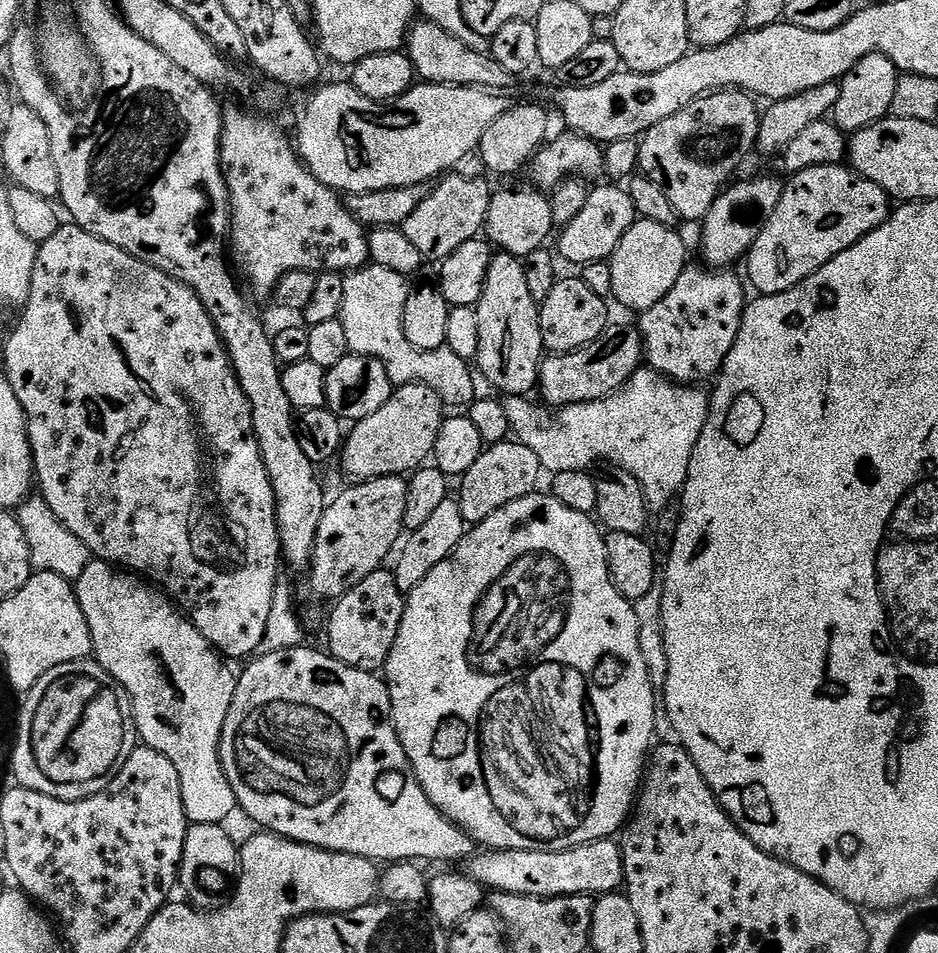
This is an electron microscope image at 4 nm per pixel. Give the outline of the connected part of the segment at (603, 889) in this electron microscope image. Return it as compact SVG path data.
M615 839L595 840L577 848L557 852L542 850L484 850L466 864L466 874L486 890L509 892L549 900L555 896L599 898L617 891L624 883L624 859Z

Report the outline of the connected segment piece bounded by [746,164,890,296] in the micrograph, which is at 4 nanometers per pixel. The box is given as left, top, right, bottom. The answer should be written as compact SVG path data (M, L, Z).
M814 166L810 170L795 173L785 183L782 198L778 206L774 206L774 214L770 214L770 218L761 223L760 233L748 250L747 283L751 287L753 284L757 288L755 291L761 296L773 296L798 286L810 274L826 266L826 262L838 258L842 250L850 250L850 246L854 246L862 238L873 235L876 228L882 226L890 215L888 204L890 205L890 197L882 189L848 166Z

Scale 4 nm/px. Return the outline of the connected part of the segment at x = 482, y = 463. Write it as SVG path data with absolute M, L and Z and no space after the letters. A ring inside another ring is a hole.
M505 442L485 447L484 453L470 466L470 470L459 481L458 499L465 525L481 524L490 514L502 510L510 502L523 496L533 495L540 480L542 458L530 450L530 446L519 442Z

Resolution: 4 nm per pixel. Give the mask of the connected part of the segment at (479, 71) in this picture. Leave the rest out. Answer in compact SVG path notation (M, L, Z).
M420 18L408 30L406 55L414 66L417 77L429 84L453 84L467 88L504 90L510 81L510 73L502 70L498 62L488 52L475 52L470 46L462 46L454 34L446 34L442 26Z

